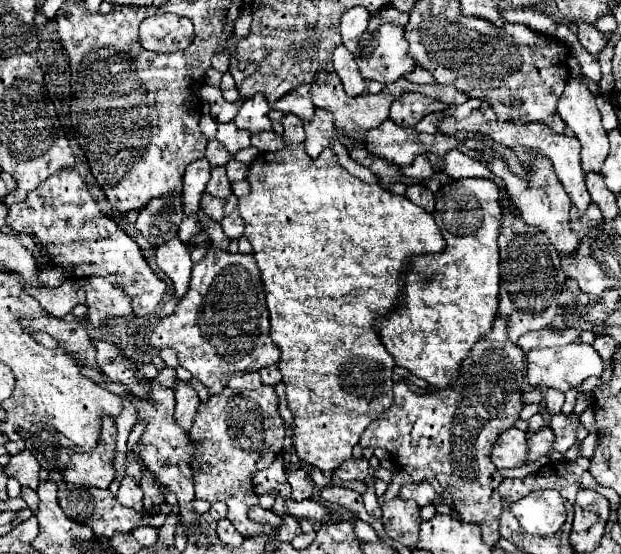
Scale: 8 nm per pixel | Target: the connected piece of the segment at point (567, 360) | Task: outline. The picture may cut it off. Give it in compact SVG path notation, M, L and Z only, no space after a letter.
M571 342L563 348L535 348L525 354L527 358L527 378L531 386L537 388L557 388L561 392L567 392L573 386L579 386L583 380L591 376L601 376L603 372L603 360L599 352L591 344L583 342Z

